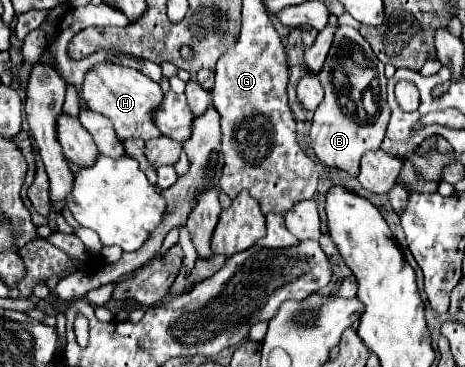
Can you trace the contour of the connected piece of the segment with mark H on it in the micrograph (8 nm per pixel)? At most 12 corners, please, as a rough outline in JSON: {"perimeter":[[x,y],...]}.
{"perimeter":[[96,65],[88,109],[124,139],[154,139],[164,93],[136,69]]}

